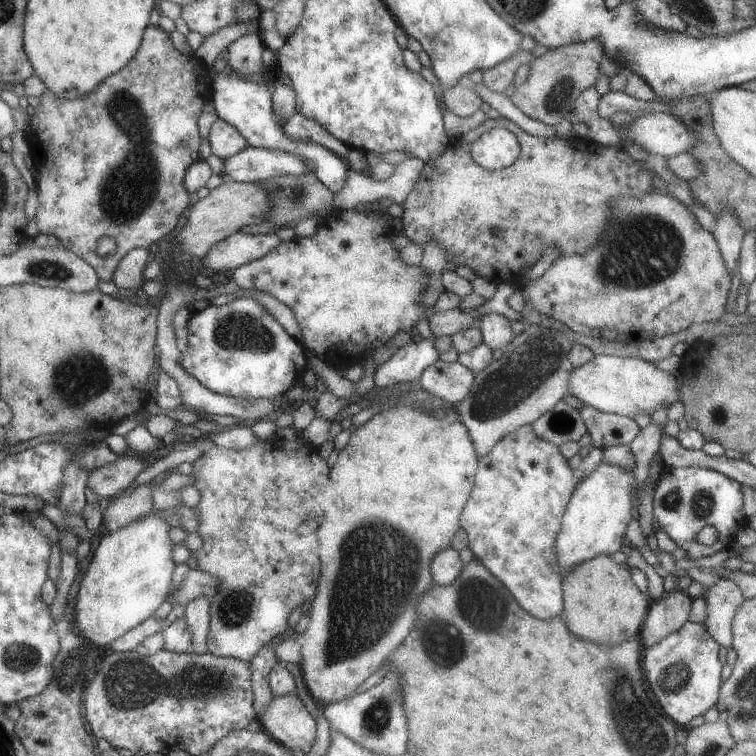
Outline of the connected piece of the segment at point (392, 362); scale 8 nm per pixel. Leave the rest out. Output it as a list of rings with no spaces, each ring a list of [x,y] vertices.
[[[418,338],[399,347],[383,364],[375,368],[373,374],[374,387],[377,390],[391,390],[396,384],[414,383],[417,376],[429,364],[438,359],[433,338]]]

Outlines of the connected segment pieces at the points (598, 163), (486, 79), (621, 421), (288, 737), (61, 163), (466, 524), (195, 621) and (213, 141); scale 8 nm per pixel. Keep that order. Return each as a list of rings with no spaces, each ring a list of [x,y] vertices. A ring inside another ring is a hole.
[[[503,117],[485,120],[477,126],[477,132],[483,135],[493,128],[509,130],[516,137],[520,154],[515,162],[501,170],[483,169],[471,160],[470,152],[458,139],[447,141],[444,152],[421,168],[415,187],[401,204],[402,234],[409,242],[421,246],[427,242],[439,244],[447,262],[468,266],[476,277],[511,282],[521,291],[524,286],[522,275],[535,265],[547,248],[555,246],[559,255],[583,254],[601,240],[613,200],[621,196],[641,198],[652,192],[655,174],[645,170],[643,164],[632,160],[621,148],[601,146],[573,135],[567,139],[530,136]]]
[[[521,50],[505,60],[501,60],[501,64],[495,64],[495,66],[481,71],[480,83],[491,92],[504,93],[505,89],[507,90],[507,87],[512,84],[519,65],[533,62],[535,58],[537,57],[531,52]]]
[[[589,406],[578,410],[593,447],[629,445],[640,432],[634,419],[622,415],[599,412]]]
[[[295,693],[272,696],[257,720],[264,732],[287,749],[306,754],[315,740],[315,722]]]
[[[148,25],[143,32],[137,51],[133,54],[133,58],[123,68],[119,68],[117,72],[113,72],[111,76],[101,80],[101,84],[97,84],[97,88],[93,88],[93,92],[87,92],[87,94],[78,98],[63,99],[53,96],[51,92],[44,91],[39,96],[39,104],[34,108],[33,115],[29,118],[27,130],[25,131],[29,156],[36,171],[34,185],[36,186],[38,205],[35,209],[34,220],[37,232],[55,236],[63,249],[69,250],[72,254],[81,258],[95,272],[96,278],[105,282],[111,281],[111,276],[113,276],[119,260],[129,250],[133,248],[148,249],[152,244],[158,244],[164,238],[171,237],[175,225],[179,222],[179,216],[183,214],[183,210],[189,204],[188,193],[183,188],[183,176],[185,170],[199,158],[200,137],[197,121],[203,106],[210,102],[210,82],[209,68],[201,60],[198,60],[192,54],[177,51],[171,44],[168,34],[163,32],[157,25]],[[101,238],[111,238],[115,242],[115,250],[111,254],[105,254],[105,256],[97,254],[97,242]]]
[[[527,424],[503,436],[478,459],[473,488],[458,518],[474,559],[505,586],[515,604],[531,618],[549,620],[562,612],[553,540],[575,480],[557,447],[537,438]]]
[[[203,596],[187,602],[184,607],[183,620],[186,622],[187,630],[191,634],[189,654],[207,654],[207,630],[210,623],[208,612],[209,601]]]
[[[220,119],[211,124],[207,142],[211,147],[211,154],[219,159],[229,158],[231,154],[246,148],[245,140],[239,136],[239,132]]]

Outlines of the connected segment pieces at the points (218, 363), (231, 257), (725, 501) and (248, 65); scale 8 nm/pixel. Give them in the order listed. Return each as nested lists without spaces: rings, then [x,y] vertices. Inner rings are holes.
[[[253,298],[232,300],[222,306],[207,305],[192,312],[186,330],[186,350],[179,354],[179,366],[217,395],[271,400],[282,396],[308,367],[299,341],[291,338]]]
[[[236,233],[213,244],[201,258],[201,265],[217,271],[234,270],[247,262],[265,256],[269,250],[282,243],[276,234]]]
[[[663,467],[652,493],[651,510],[654,530],[663,531],[676,545],[683,545],[689,552],[690,560],[714,555],[733,544],[736,531],[747,521],[743,510],[741,510],[743,506],[742,491],[743,488],[735,480],[711,470],[691,467]],[[705,526],[712,526],[717,533],[717,540],[713,544],[709,544],[709,546],[701,545],[695,539],[697,533]]]
[[[249,32],[233,40],[225,49],[227,65],[241,74],[261,74],[261,54],[265,47],[260,34]]]

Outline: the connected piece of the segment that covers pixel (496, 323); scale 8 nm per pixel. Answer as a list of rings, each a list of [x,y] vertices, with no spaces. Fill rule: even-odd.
[[[496,313],[482,315],[478,327],[482,343],[492,352],[499,353],[513,338],[511,324],[507,318]]]

